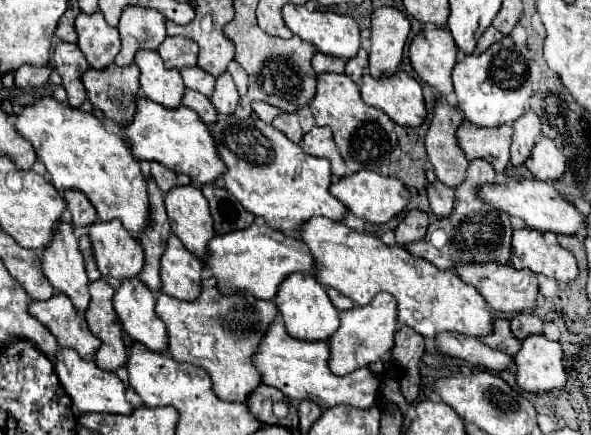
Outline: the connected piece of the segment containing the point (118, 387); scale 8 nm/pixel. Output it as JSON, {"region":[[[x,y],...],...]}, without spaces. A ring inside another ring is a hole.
{"region":[[[62,348],[54,364],[56,364],[56,374],[60,378],[64,392],[72,398],[72,404],[80,414],[94,414],[94,412],[96,414],[132,414],[134,412],[132,404],[124,396],[126,388],[122,380],[114,372],[100,370],[94,362],[80,358],[70,348]]]}

